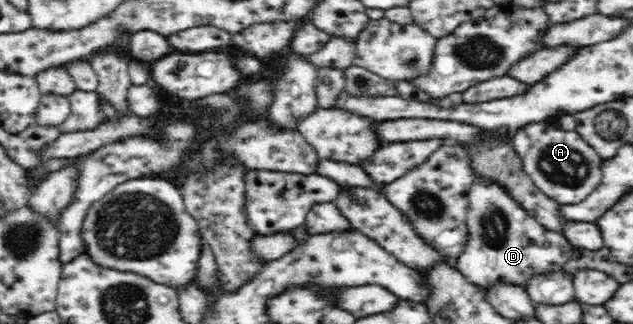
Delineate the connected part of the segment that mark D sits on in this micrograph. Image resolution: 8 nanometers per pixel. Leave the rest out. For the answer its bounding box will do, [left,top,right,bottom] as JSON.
[455,176,571,290]

